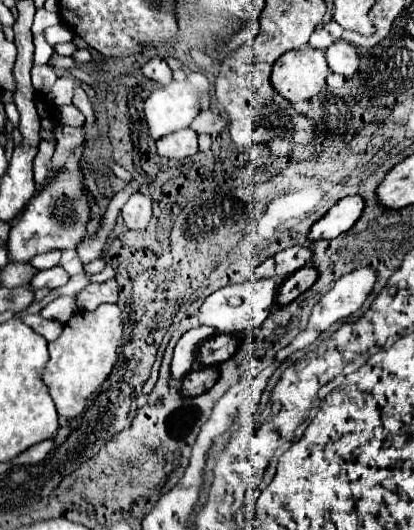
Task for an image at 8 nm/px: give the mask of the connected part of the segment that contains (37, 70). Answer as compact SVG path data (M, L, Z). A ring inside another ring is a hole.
M50 63L46 65L34 65L32 67L32 85L34 85L34 91L40 93L40 95L46 95L54 81L58 79L58 75L54 73L54 67Z

